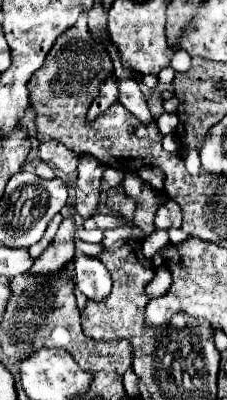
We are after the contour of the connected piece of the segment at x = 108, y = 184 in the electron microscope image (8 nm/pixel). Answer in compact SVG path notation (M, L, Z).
M107 168L105 174L103 174L103 186L101 186L101 190L113 188L113 186L117 186L121 182L123 182L123 172L121 170L115 170L115 168L111 168L111 170Z

